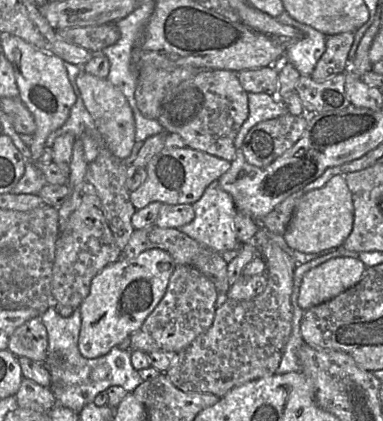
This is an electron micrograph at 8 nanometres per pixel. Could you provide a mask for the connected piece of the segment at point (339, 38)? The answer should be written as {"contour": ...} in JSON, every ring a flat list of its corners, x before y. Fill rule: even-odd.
{"contour":[[344,32,326,37,326,49,317,61,310,78,321,81,348,69,348,55,354,43,354,32]]}

